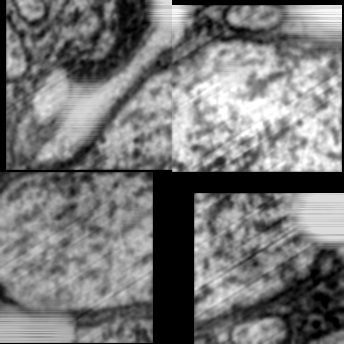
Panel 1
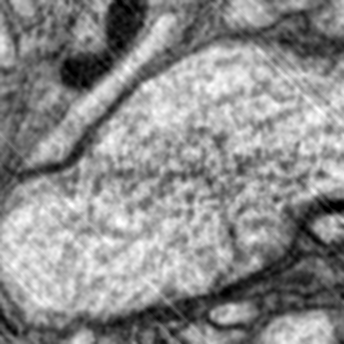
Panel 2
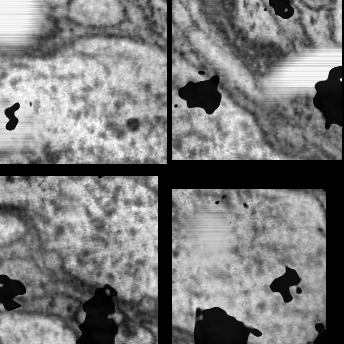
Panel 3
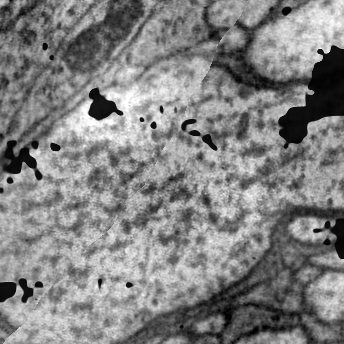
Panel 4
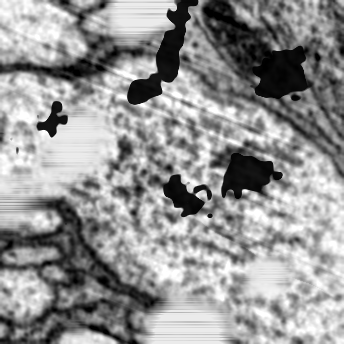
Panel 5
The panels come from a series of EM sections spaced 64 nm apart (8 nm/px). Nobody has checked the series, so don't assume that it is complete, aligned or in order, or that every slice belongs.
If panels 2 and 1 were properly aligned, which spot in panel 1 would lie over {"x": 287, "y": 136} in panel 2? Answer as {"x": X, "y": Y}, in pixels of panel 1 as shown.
{"x": 284, "y": 140}

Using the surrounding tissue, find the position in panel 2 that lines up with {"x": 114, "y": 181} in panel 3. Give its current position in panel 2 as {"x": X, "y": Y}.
{"x": 215, "y": 178}

